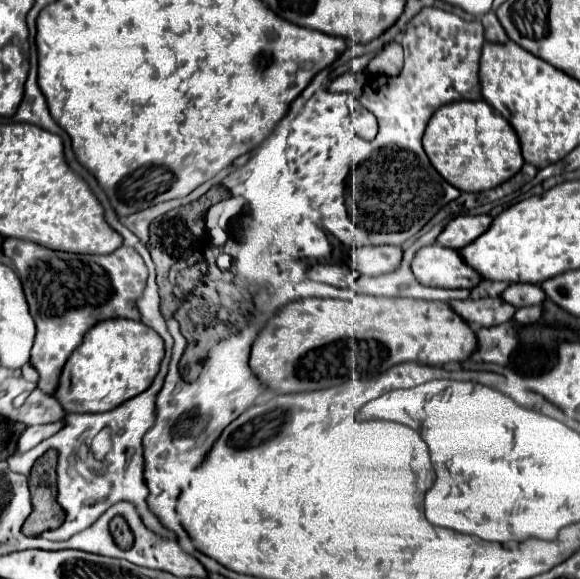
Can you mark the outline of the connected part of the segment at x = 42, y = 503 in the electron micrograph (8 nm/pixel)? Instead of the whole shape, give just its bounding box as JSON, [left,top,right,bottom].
[23,451,65,537]

